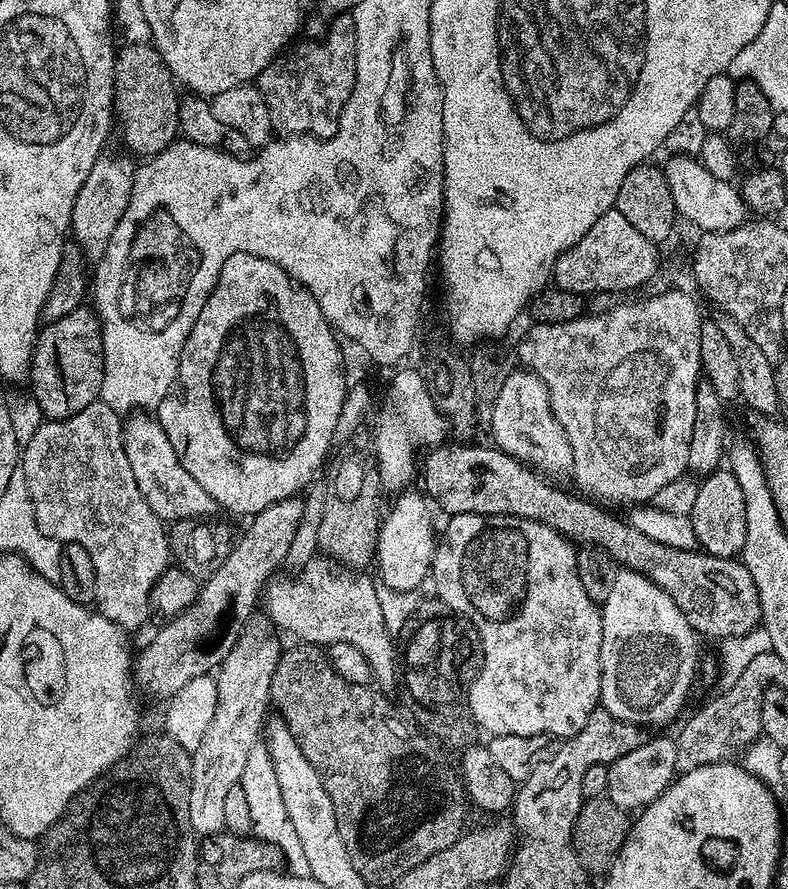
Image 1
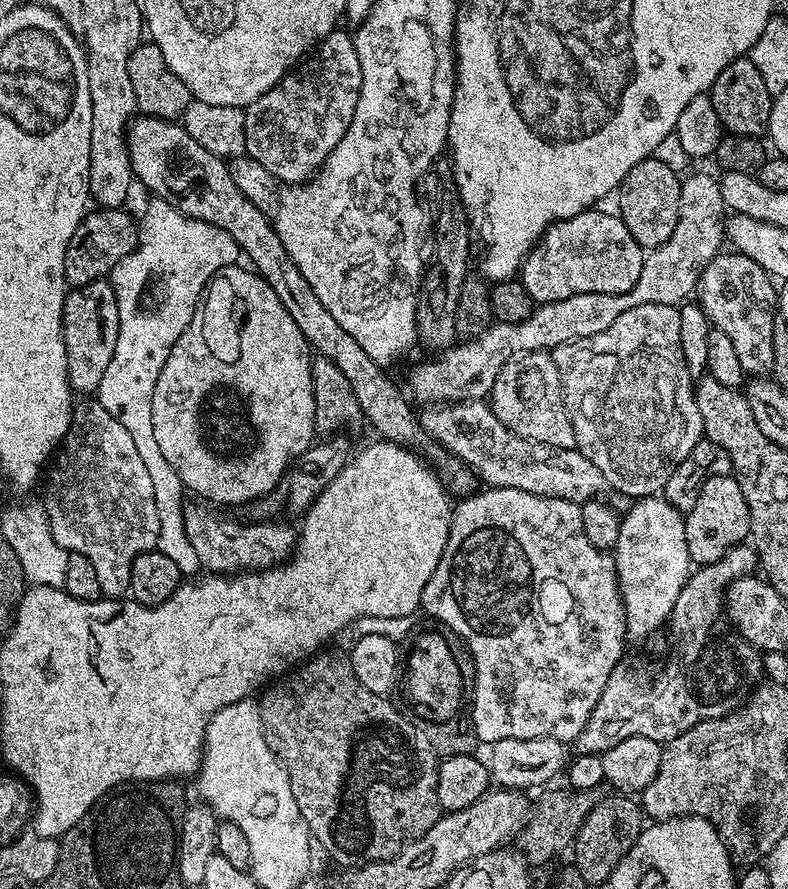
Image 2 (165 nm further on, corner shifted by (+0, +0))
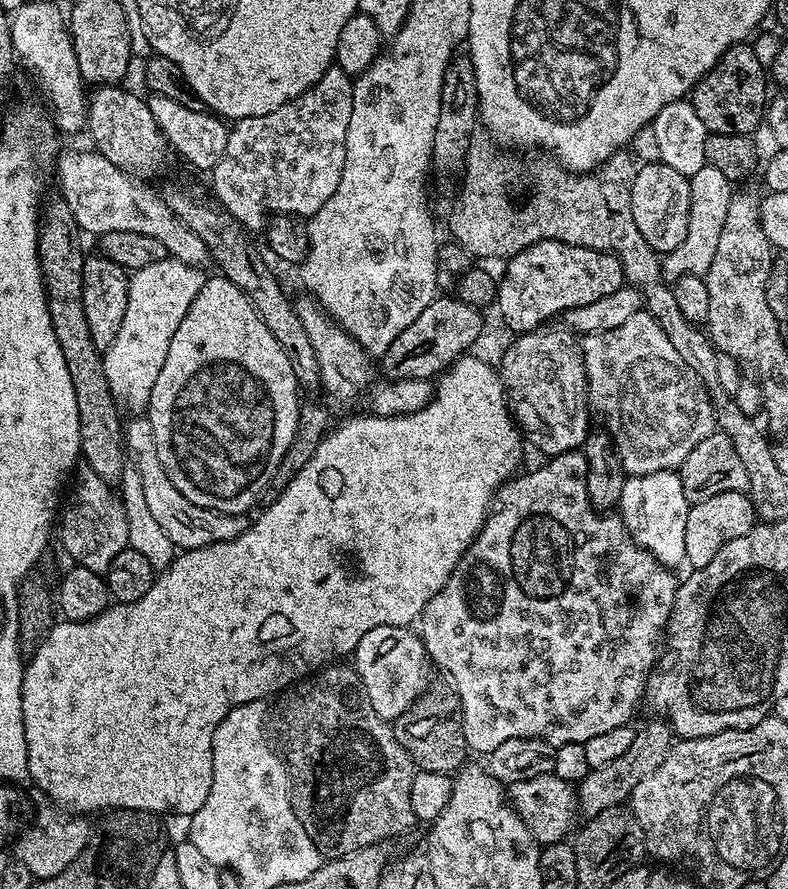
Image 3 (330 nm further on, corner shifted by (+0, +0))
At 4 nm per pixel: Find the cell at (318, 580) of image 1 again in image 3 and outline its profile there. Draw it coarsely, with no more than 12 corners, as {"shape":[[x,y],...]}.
{"shape":[[154,426],[123,433],[142,498],[180,550],[238,539],[249,517],[194,506],[170,482]]}

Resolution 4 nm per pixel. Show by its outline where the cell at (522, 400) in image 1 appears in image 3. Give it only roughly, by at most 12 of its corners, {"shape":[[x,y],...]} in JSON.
{"shape":[[577,333],[517,335],[498,363],[527,443],[577,451],[590,401]]}

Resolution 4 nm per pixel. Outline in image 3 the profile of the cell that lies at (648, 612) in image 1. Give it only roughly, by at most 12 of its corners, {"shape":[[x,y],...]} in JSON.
{"shape":[[679,471],[625,479],[618,515],[665,568],[686,561]]}

